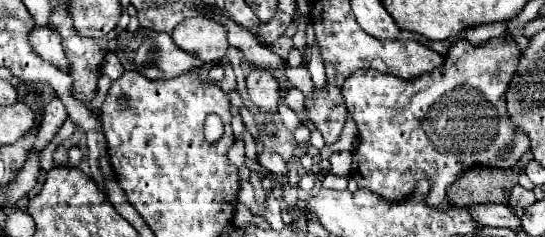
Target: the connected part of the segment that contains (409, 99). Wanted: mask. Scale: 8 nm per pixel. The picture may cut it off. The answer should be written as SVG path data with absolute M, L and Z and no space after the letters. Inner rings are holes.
M503 33L501 37L491 39L491 41L483 43L483 45L479 45L479 47L471 45L469 41L457 41L457 43L449 49L449 53L447 53L447 57L445 57L445 63L443 63L439 69L435 69L433 73L427 73L427 75L423 75L423 77L417 77L417 79L399 79L399 77L395 77L395 75L379 73L379 71L373 71L373 69L361 69L361 71L353 73L351 77L347 77L347 79L345 79L345 85L343 85L343 97L345 97L345 103L347 103L349 115L353 117L353 121L357 123L357 129L359 129L359 145L357 145L357 149L353 151L353 169L351 169L351 177L357 181L359 189L369 189L371 193L379 195L381 199L399 203L399 201L403 201L403 199L407 199L407 197L413 195L415 185L417 185L421 179L427 179L427 181L431 181L431 193L427 193L425 203L427 203L429 207L433 207L433 209L449 209L451 205L449 205L449 201L447 201L447 189L449 189L449 185L451 185L461 173L469 171L469 169L475 167L475 165L495 167L495 169L511 169L511 167L515 167L515 163L521 159L521 155L529 149L529 137L513 129L513 123L509 121L507 109L505 109L505 91L507 91L507 85L509 85L509 81L511 81L511 77L513 77L513 73L515 73L517 63L519 63L519 55L521 55L521 51L517 49L517 45L513 45L513 37L511 37L509 33ZM507 145L511 147L511 149L509 149L509 157L507 157L507 159L499 159L499 157L497 157L497 151L503 149L503 147L507 147Z

